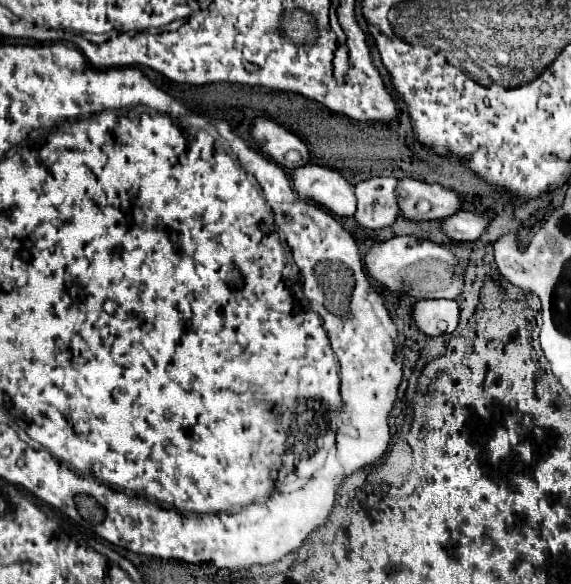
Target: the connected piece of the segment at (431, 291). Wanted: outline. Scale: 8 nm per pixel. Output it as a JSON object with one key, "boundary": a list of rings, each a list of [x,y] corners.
{"boundary":[[[394,236],[384,242],[374,242],[364,254],[368,276],[378,280],[390,292],[402,292],[414,298],[456,298],[464,288],[464,272],[454,254],[434,242],[414,236]]]}

